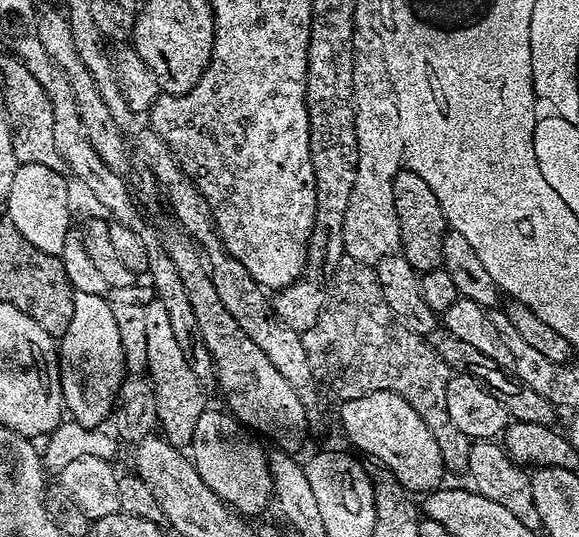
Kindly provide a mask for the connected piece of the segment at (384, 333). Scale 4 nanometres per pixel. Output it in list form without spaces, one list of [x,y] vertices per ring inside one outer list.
[[[347,258],[341,260],[330,277],[328,301],[324,304],[322,314],[318,314],[318,322],[314,322],[314,326],[310,326],[310,330],[302,335],[312,373],[325,389],[328,387],[334,395],[340,396],[341,401],[362,398],[371,392],[393,392],[406,398],[406,402],[418,410],[426,426],[430,426],[430,434],[434,434],[434,442],[438,442],[438,450],[442,450],[445,469],[467,469],[473,441],[454,426],[446,408],[446,386],[450,370],[436,353],[435,347],[425,337],[407,328],[394,314],[394,310],[386,306],[386,298],[382,298],[373,265]]]

